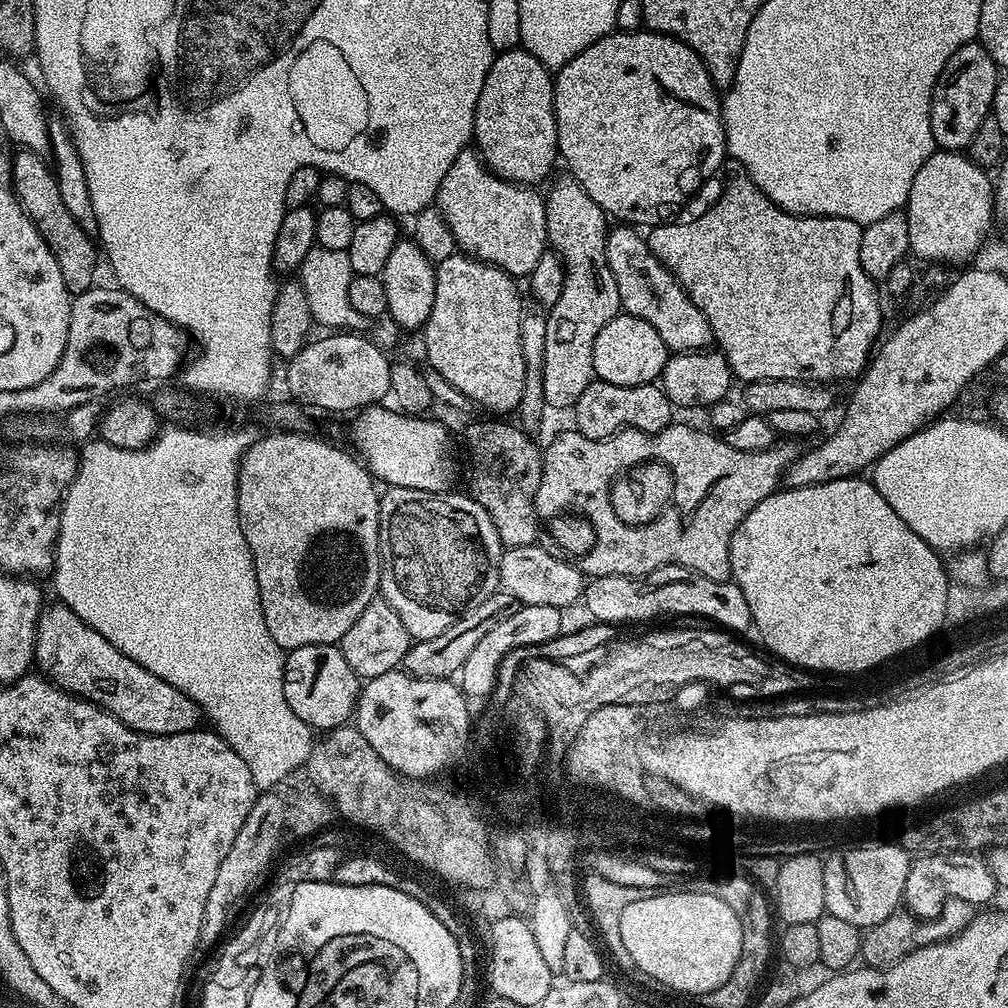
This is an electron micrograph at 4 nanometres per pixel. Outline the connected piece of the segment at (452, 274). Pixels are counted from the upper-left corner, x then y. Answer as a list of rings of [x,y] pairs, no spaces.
[[[457,254],[436,264],[434,310],[430,310],[430,318],[422,329],[424,352],[428,355],[427,367],[438,370],[446,382],[450,382],[454,389],[460,390],[476,406],[484,407],[488,414],[515,413],[522,402],[526,366],[522,362],[520,333],[522,303],[516,284],[517,281],[507,272],[473,256]]]

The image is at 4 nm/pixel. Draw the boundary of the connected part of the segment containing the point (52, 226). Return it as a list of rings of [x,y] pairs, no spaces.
[[[17,151],[12,157],[12,188],[16,191],[16,197],[20,199],[20,205],[26,210],[26,214],[30,218],[30,222],[34,222],[34,226],[38,230],[38,234],[42,234],[42,238],[46,242],[46,246],[50,246],[50,254],[54,254],[54,258],[58,258],[58,270],[62,270],[62,282],[66,282],[66,290],[69,296],[74,297],[82,294],[86,290],[90,290],[97,283],[96,280],[96,252],[98,256],[98,244],[93,237],[86,234],[86,230],[82,230],[82,226],[78,226],[78,222],[74,222],[74,218],[70,215],[70,210],[66,210],[66,202],[62,202],[62,193],[58,190],[58,182],[56,181],[55,171],[50,167],[49,161],[45,159],[41,153]]]

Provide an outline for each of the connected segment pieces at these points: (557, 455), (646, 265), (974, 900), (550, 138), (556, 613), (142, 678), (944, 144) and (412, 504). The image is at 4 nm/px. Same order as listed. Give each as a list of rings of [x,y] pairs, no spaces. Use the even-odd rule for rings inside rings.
[[[673,422],[661,432],[643,432],[637,428],[624,428],[605,440],[586,438],[581,432],[560,432],[548,448],[543,449],[542,482],[538,482],[536,519],[542,522],[542,532],[557,556],[573,564],[585,577],[593,576],[645,576],[667,564],[689,568],[714,582],[732,580],[730,542],[734,530],[766,497],[777,491],[788,465],[796,459],[798,449],[792,442],[777,442],[766,450],[747,452],[730,446],[727,439],[711,431],[699,432],[688,424]],[[659,461],[673,474],[671,503],[656,520],[646,525],[626,525],[620,521],[611,506],[609,489],[618,476],[639,464]],[[580,544],[591,544],[581,554]]]
[[[616,227],[608,233],[606,262],[618,286],[621,309],[627,315],[642,318],[642,322],[650,322],[650,326],[658,330],[662,342],[666,342],[669,353],[707,349],[713,339],[710,322],[706,322],[706,314],[702,314],[702,310],[694,306],[686,290],[676,281],[676,276],[654,255],[647,239],[643,235],[639,236],[635,227]]]
[[[963,852],[924,854],[911,861],[903,903],[912,916],[927,921],[939,917],[943,904],[950,899],[962,899],[975,906],[988,906],[991,905],[988,903],[995,898],[996,892],[998,893],[996,879],[990,874],[987,863],[979,855]]]
[[[523,46],[499,53],[493,59],[486,74],[486,82],[482,82],[482,94],[478,94],[472,135],[480,156],[495,176],[501,176],[503,180],[510,180],[513,184],[536,186],[558,164],[553,83],[553,73],[546,66],[542,66],[542,62],[538,62],[538,58],[534,58],[534,54],[530,54]]]
[[[521,604],[518,610],[514,610],[514,614],[510,614],[510,618],[505,618],[502,622],[498,622],[498,626],[486,630],[483,638],[474,645],[474,650],[470,650],[470,655],[458,673],[460,691],[472,702],[482,699],[483,696],[491,697],[498,678],[498,666],[502,666],[502,658],[506,658],[510,650],[545,644],[550,642],[550,638],[558,638],[561,632],[560,609],[554,606]]]
[[[59,602],[49,603],[40,613],[40,621],[36,627],[34,664],[59,688],[114,714],[114,718],[118,718],[135,732],[165,736],[194,732],[201,727],[200,707],[186,694],[182,694],[178,686],[162,682],[158,674],[150,674],[150,670],[126,658],[122,650],[106,642],[106,638],[102,638],[98,630],[82,622],[82,618],[74,614],[74,610]]]
[[[973,42],[950,54],[946,66],[942,66],[938,82],[932,88],[930,126],[937,149],[967,149],[974,134],[978,134],[978,126],[982,126],[982,122],[989,119],[997,79],[998,66],[983,44]]]
[[[389,487],[380,498],[379,595],[402,618],[413,641],[438,638],[459,620],[477,598],[490,598],[500,588],[499,564],[502,545],[490,514],[463,491],[427,492]]]

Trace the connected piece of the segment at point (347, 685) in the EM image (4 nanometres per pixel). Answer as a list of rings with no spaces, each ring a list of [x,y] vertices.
[[[315,644],[291,649],[284,658],[284,693],[290,710],[313,730],[331,730],[347,725],[356,711],[361,677],[350,670],[350,662],[334,644]]]

